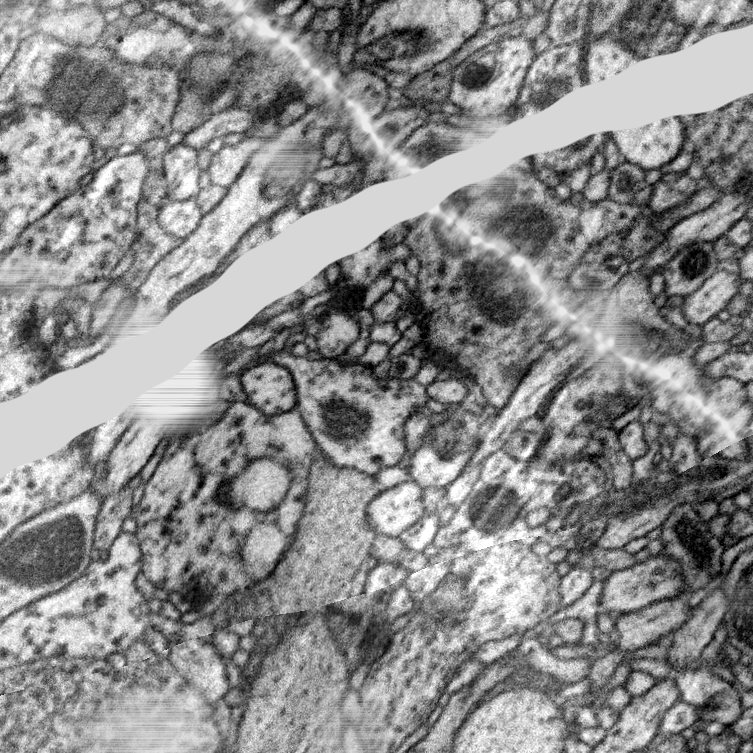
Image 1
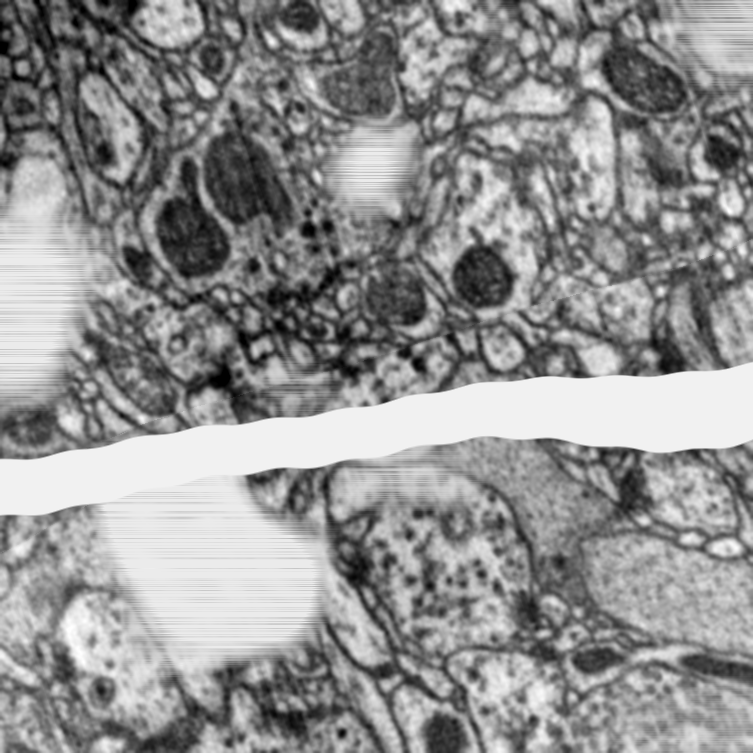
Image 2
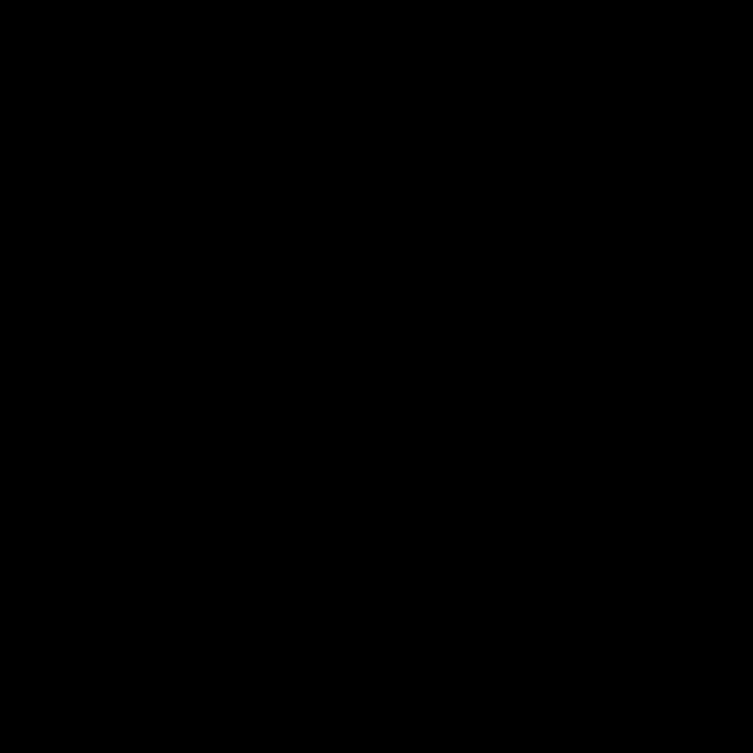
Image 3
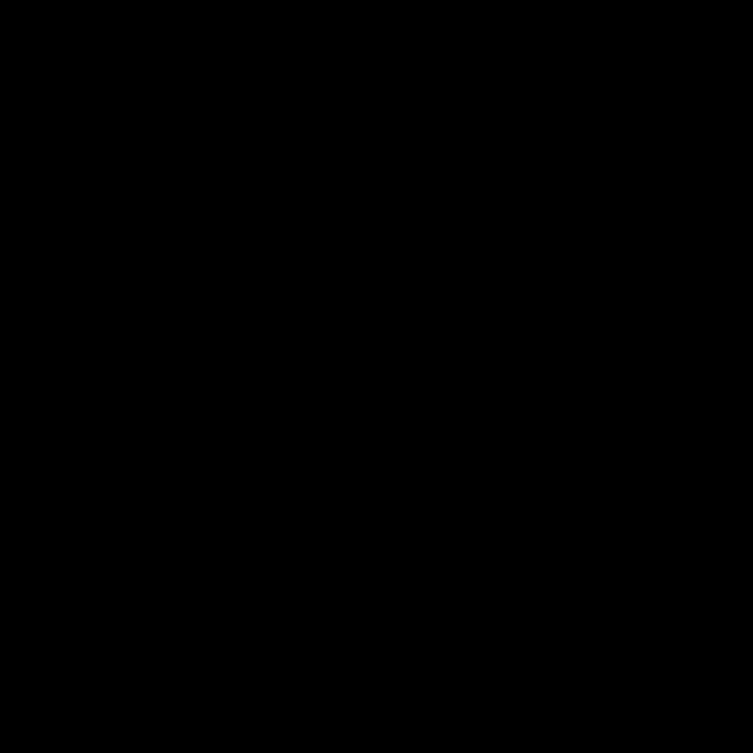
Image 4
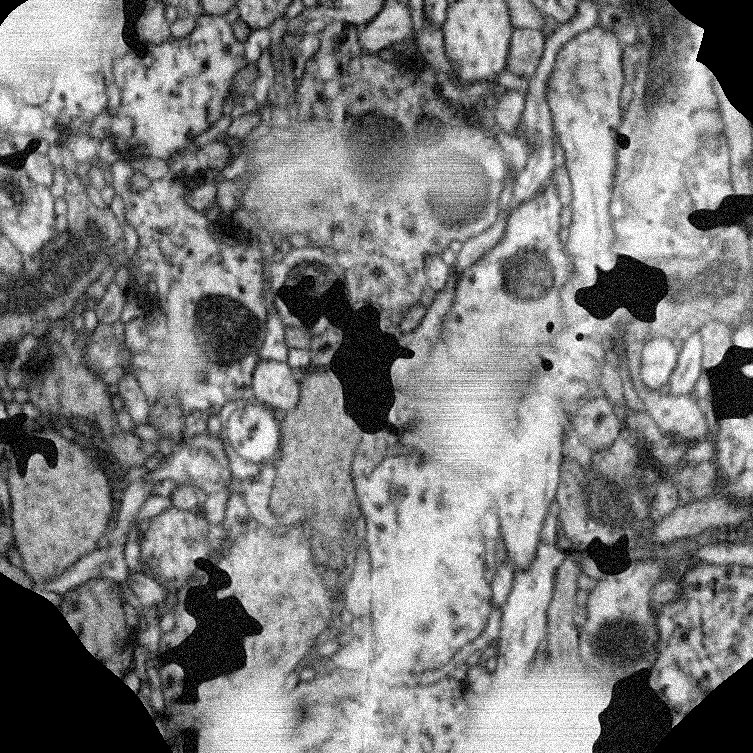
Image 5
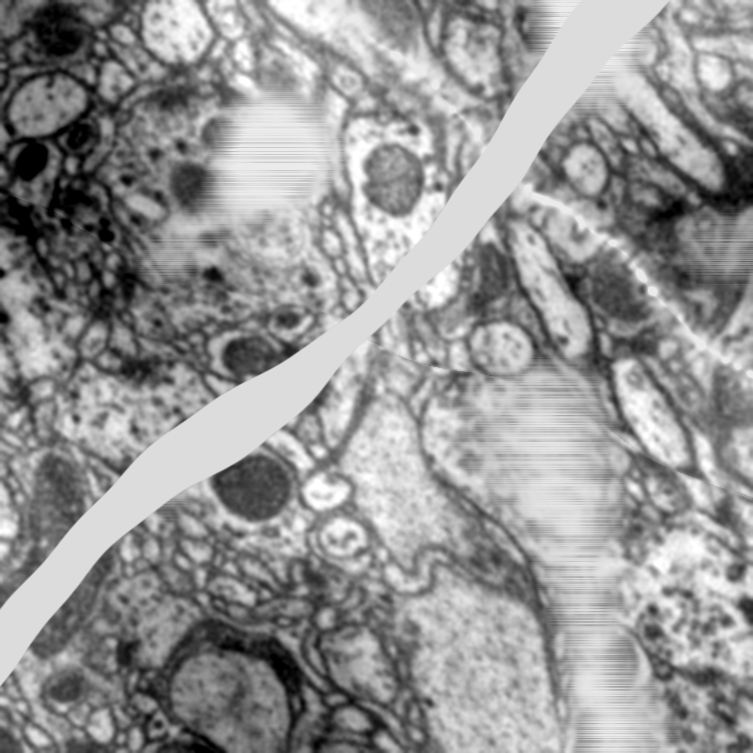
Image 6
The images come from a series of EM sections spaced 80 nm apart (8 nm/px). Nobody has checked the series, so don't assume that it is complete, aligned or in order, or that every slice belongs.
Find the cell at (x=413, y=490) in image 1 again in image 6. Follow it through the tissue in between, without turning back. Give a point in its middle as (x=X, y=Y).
(x=323, y=494)

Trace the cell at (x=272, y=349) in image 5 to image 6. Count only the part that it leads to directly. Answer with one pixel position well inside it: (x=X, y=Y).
(x=284, y=444)

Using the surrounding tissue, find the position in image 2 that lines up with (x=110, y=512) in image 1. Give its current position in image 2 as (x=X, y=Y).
(x=424, y=681)

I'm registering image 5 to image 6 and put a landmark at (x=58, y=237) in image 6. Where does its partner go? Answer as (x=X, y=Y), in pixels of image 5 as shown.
(x=266, y=82)

